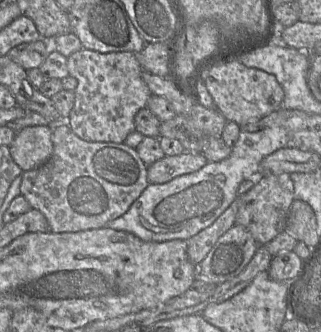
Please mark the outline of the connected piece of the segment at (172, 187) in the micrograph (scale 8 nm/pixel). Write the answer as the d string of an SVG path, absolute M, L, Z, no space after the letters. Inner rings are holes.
M269 127L258 132L241 131L228 158L208 162L196 172L163 184L149 184L128 211L108 222L107 227L130 232L144 241L188 240L213 224L237 198L239 185L261 174L261 161L287 147L287 141L288 133L282 127Z

